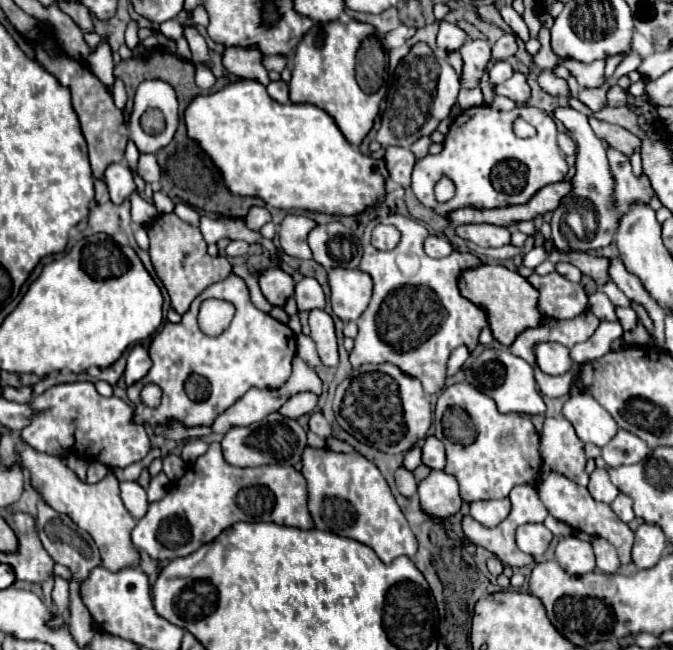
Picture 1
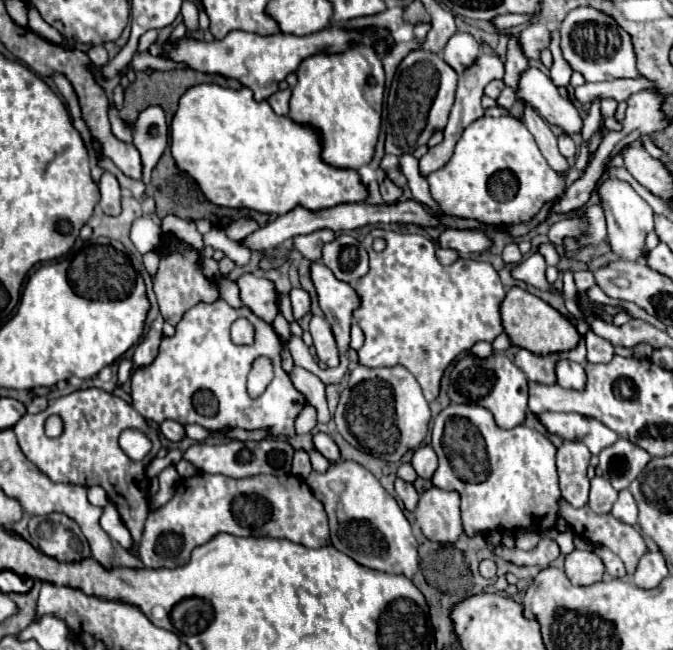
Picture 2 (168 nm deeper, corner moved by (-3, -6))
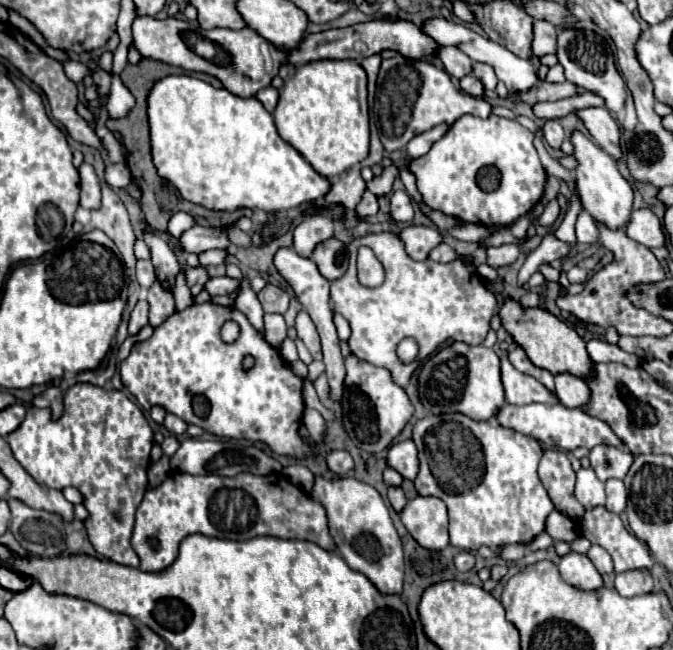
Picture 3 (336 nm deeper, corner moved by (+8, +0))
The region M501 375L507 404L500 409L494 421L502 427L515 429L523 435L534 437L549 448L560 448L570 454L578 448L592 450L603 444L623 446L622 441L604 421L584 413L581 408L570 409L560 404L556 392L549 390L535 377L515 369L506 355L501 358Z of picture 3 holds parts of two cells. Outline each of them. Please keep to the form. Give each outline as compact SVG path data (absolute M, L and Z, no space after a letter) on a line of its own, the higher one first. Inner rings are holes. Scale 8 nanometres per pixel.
M502 355L501 358L501 375L507 404L560 404L560 399L558 399L556 392L549 390L535 377L515 369L506 355Z
M529 403L527 405L506 404L500 409L494 420L502 427L515 429L523 435L534 437L549 448L560 448L572 454L578 448L592 450L598 445L623 446L612 429L604 421L592 417L581 408L570 409L562 404L546 405L544 403Z

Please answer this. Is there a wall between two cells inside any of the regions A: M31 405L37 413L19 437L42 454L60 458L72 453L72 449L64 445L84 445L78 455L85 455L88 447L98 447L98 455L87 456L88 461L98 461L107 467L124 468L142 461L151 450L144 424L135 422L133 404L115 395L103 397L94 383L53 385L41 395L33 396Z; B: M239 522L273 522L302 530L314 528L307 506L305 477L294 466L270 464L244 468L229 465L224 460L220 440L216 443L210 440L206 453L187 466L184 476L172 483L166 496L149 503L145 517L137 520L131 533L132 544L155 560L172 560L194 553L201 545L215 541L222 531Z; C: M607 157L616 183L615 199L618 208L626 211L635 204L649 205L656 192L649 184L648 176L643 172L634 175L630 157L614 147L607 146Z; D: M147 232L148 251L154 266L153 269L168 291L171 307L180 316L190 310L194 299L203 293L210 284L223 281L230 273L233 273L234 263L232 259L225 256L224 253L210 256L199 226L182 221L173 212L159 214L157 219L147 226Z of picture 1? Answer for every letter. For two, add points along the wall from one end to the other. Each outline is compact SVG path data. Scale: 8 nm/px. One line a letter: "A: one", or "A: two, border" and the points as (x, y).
A: one
B: one
C: one
D: one

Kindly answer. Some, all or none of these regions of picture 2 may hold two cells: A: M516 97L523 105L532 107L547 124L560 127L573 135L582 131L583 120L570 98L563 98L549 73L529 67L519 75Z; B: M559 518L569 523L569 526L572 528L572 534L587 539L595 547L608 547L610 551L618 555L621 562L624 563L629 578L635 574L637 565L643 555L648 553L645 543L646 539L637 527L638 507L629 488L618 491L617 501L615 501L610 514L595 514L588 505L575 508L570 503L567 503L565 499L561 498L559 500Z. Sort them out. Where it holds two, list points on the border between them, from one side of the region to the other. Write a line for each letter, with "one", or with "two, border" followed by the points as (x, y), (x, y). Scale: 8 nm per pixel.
A: one
B: two, border (610, 514), (618, 520), (636, 526)

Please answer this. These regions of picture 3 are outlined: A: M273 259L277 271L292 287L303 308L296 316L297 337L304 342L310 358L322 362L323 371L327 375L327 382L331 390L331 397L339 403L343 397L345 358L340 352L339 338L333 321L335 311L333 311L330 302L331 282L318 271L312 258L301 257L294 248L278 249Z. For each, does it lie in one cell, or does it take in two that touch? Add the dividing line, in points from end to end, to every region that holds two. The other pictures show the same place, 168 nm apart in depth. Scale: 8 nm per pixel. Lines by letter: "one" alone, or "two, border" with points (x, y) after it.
A: two, border (303, 310), (311, 319), (319, 336), (322, 353), (321, 361)

